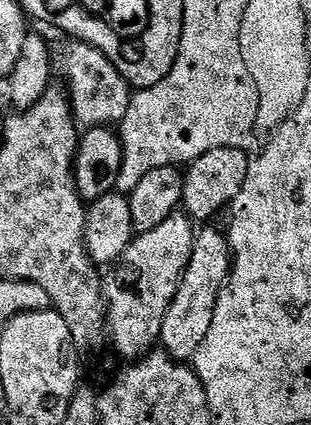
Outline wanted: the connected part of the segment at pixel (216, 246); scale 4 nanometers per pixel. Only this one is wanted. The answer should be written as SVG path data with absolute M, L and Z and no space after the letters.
M204 226L197 231L194 242L194 254L190 254L190 266L186 266L186 274L178 286L178 294L174 294L174 302L170 310L166 310L166 318L162 322L162 330L158 341L159 347L174 360L191 361L192 355L202 346L206 334L210 331L210 322L214 322L214 306L218 306L220 291L223 290L232 274L232 249L228 247L228 238L223 231Z

